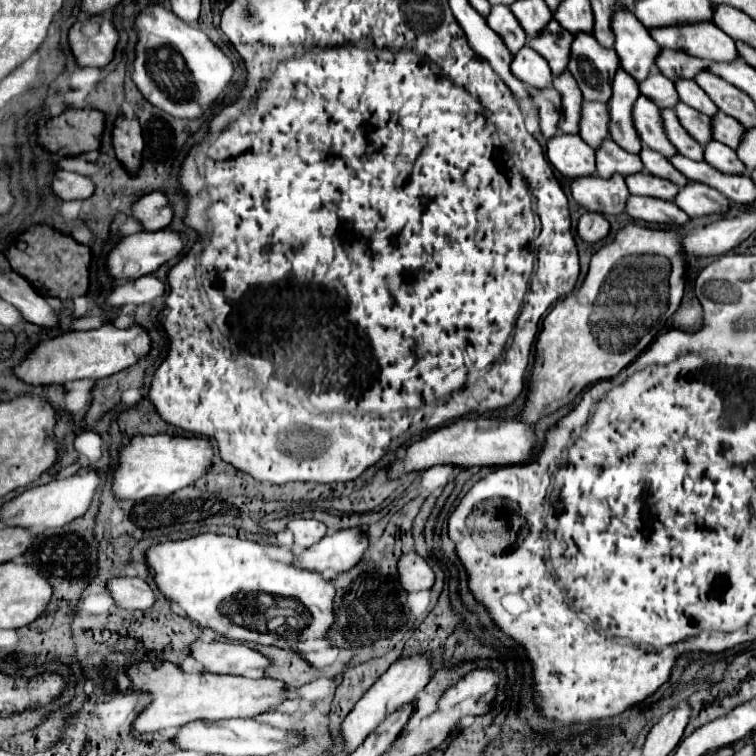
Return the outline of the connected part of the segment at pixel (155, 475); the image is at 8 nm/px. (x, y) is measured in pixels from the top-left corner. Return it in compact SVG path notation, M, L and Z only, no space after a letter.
M167 434L135 436L127 446L121 448L119 466L115 468L113 492L117 498L131 498L131 500L143 500L143 498L151 498L151 496L169 496L173 492L205 478L209 474L211 466L213 466L213 446L205 438L175 438L175 436L167 436Z

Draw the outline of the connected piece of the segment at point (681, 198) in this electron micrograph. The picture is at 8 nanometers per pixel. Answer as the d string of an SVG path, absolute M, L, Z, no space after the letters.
M687 182L679 190L679 194L673 198L673 202L691 218L713 214L713 212L723 212L729 208L729 200L725 196L721 196L711 186L699 184L699 182Z

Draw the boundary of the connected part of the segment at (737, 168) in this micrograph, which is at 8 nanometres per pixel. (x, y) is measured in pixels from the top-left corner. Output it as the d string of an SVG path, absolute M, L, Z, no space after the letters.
M717 140L707 142L703 146L703 152L705 152L705 162L715 166L717 170L725 170L727 174L741 174L741 170L745 170L745 166L737 162L735 150Z

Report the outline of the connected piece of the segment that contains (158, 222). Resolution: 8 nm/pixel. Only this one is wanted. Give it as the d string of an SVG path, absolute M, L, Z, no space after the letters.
M151 192L135 202L133 216L145 226L145 230L161 230L173 220L173 206L163 192Z

